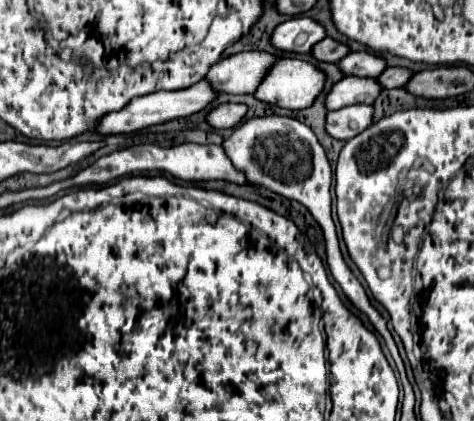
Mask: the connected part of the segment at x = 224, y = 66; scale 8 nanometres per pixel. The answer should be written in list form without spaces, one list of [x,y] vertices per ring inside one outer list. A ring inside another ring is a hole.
[[[240,52],[210,66],[204,80],[208,80],[216,92],[252,94],[274,62],[276,56],[268,52]]]

